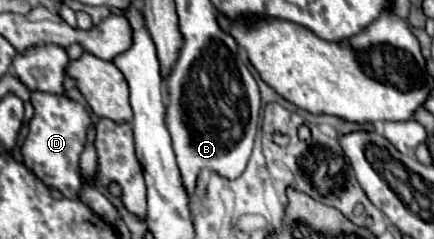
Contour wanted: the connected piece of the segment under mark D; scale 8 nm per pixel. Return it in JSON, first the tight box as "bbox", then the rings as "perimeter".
{"bbox":[22,93,90,199],"perimeter":[[[32,93],[30,99],[36,113],[34,119],[30,121],[28,135],[22,143],[24,165],[32,169],[46,187],[60,191],[68,199],[76,199],[76,193],[80,189],[78,157],[86,143],[86,129],[90,127],[90,115],[80,103],[60,95]]]}

